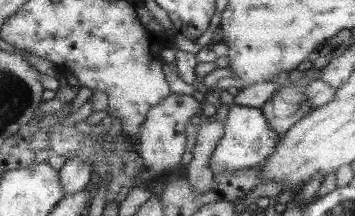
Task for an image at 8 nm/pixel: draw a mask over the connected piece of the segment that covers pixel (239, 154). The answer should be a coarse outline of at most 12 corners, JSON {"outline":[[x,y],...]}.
{"outline":[[232,104],[214,174],[265,162],[282,135],[261,108]]}

